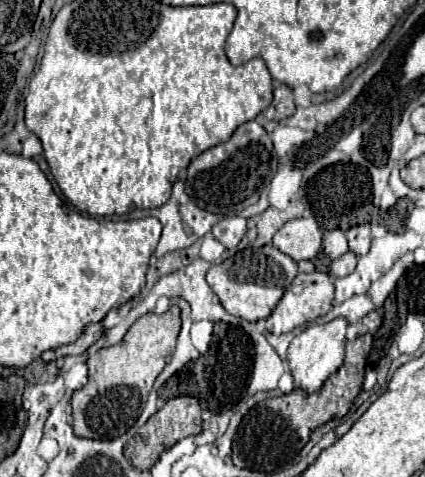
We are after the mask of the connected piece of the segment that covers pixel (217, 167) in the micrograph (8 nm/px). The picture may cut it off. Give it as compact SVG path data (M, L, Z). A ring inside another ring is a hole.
M247 121L237 127L237 131L227 143L211 147L191 161L185 179L185 191L205 211L217 215L239 213L245 207L257 203L261 191L269 185L271 153L273 143L267 131L257 121Z

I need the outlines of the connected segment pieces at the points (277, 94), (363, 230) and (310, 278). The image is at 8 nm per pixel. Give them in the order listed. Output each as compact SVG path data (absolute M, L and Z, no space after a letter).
M275 83L273 89L273 103L263 111L263 115L267 119L273 121L281 121L285 117L291 117L295 113L295 103L293 103L293 93L287 85L283 83Z
M357 225L347 231L347 241L349 241L349 251L353 251L357 257L365 255L369 251L371 243L371 233L369 225Z
M299 273L291 287L285 291L283 299L279 301L279 305L275 307L275 311L267 317L267 329L273 333L273 335L281 335L281 333L289 333L293 331L295 327L307 323L307 321L313 321L321 315L325 315L329 309L331 309L331 301L333 301L333 279L327 275L327 273Z

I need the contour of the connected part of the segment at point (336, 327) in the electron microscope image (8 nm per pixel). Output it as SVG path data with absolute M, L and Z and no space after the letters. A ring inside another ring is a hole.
M337 317L329 323L323 325L309 325L305 331L301 331L289 345L287 351L287 359L291 365L291 373L295 379L295 387L313 393L319 391L319 387L325 383L325 379L329 375L333 375L341 365L343 365L343 357L345 357L345 331L347 331L347 319L345 317Z

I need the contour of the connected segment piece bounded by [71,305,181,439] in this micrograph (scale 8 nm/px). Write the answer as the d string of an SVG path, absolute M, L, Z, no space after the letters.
M171 305L163 315L147 313L137 319L121 343L89 355L89 383L71 397L75 435L85 439L117 439L133 427L143 409L141 395L145 395L147 401L157 375L163 371L175 349L179 329L179 307Z

